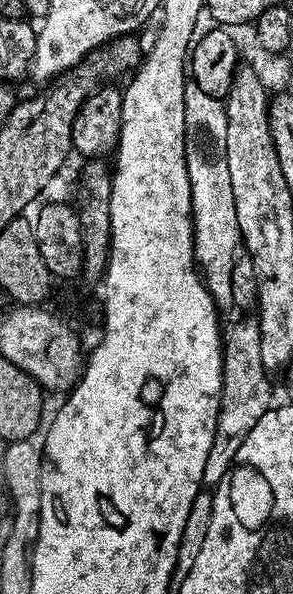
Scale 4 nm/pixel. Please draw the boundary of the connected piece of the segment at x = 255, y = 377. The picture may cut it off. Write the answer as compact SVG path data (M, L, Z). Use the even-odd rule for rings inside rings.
M255 320L240 321L225 332L222 351L222 385L220 409L217 411L216 433L213 447L208 451L208 461L202 474L203 486L214 488L232 469L232 464L244 438L260 417L270 410L272 387L268 372L263 367L260 356L259 327Z

